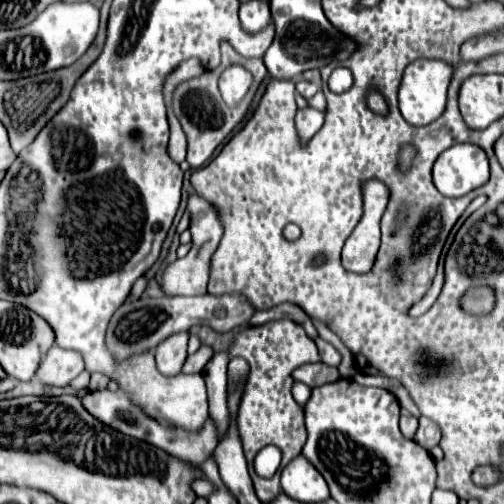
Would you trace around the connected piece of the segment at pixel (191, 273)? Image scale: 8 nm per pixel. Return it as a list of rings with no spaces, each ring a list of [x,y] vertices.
[[[196,193],[190,195],[188,199],[188,213],[190,213],[190,235],[192,235],[192,247],[190,253],[184,259],[176,259],[172,265],[168,265],[168,269],[164,271],[164,291],[166,295],[202,295],[206,293],[206,285],[208,285],[208,261],[212,257],[212,253],[216,251],[218,243],[220,243],[220,235],[222,235],[222,227],[216,215],[216,209],[196,197]]]

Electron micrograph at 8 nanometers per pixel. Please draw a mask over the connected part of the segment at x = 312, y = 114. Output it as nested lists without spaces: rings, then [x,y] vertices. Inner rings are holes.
[[[306,107],[306,109],[300,109],[296,113],[296,131],[298,131],[298,139],[300,143],[308,143],[316,133],[318,129],[322,127],[324,123],[324,113],[322,111],[316,111],[312,107]]]

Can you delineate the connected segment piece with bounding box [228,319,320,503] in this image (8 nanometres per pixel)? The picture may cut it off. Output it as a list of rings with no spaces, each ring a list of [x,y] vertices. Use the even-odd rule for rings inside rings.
[[[288,319],[264,323],[258,327],[244,329],[240,335],[236,335],[234,343],[230,345],[232,357],[244,357],[250,365],[248,383],[242,395],[242,403],[238,409],[238,431],[244,443],[244,453],[250,467],[250,477],[254,483],[254,491],[262,503],[270,503],[276,493],[280,491],[280,475],[284,465],[292,461],[296,455],[300,455],[302,447],[306,443],[306,427],[304,424],[303,407],[298,406],[292,399],[292,371],[304,363],[318,363],[318,351],[316,343],[306,337],[304,331],[300,331],[300,325]],[[276,353],[276,357],[274,357]],[[276,445],[282,453],[279,470],[274,477],[262,479],[254,473],[254,457],[256,453],[266,447]]]

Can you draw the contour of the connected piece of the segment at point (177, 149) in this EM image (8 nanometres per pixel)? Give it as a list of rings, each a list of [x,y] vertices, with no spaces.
[[[172,107],[168,111],[168,123],[170,123],[170,143],[168,143],[168,155],[176,161],[182,163],[184,155],[186,155],[186,135],[180,127],[180,121],[176,119],[176,115],[172,113]]]

